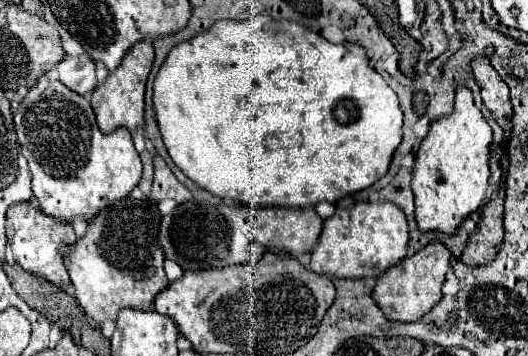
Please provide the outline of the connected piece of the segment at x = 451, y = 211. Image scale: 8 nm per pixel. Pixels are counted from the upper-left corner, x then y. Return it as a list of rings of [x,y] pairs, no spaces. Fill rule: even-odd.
[[[457,86],[453,112],[441,120],[433,120],[415,154],[411,188],[415,194],[415,218],[419,230],[441,230],[453,234],[471,212],[481,208],[489,182],[489,144],[491,126],[473,104],[471,90]]]

